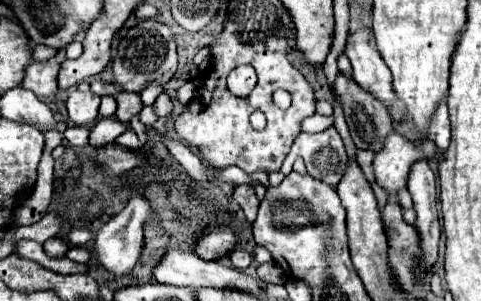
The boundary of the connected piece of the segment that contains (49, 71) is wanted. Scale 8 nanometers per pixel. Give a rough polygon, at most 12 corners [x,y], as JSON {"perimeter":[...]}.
{"perimeter":[[63,50],[51,60],[31,62],[21,86],[39,98],[57,92]]}

